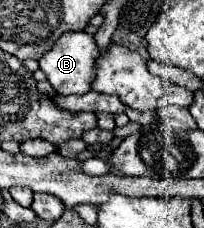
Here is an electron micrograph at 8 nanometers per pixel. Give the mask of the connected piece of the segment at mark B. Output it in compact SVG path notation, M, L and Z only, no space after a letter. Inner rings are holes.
M68 31L58 37L54 47L50 51L46 51L38 63L40 63L40 69L44 71L46 79L50 81L50 85L56 89L56 93L84 95L90 91L90 85L94 81L94 67L96 67L98 53L100 53L100 49L92 35L88 35L86 31Z

